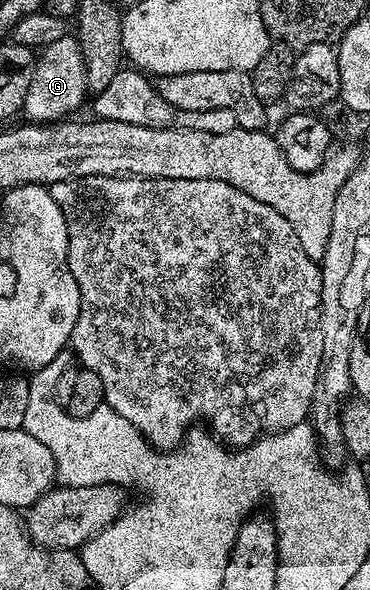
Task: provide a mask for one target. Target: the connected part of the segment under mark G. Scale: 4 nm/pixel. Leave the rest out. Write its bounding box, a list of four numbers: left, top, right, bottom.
[22,33,89,125]

